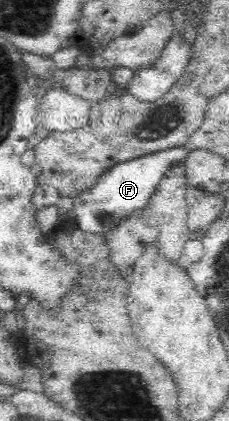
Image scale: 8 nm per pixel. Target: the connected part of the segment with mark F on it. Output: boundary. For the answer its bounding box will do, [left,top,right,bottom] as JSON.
[74,148,188,235]

